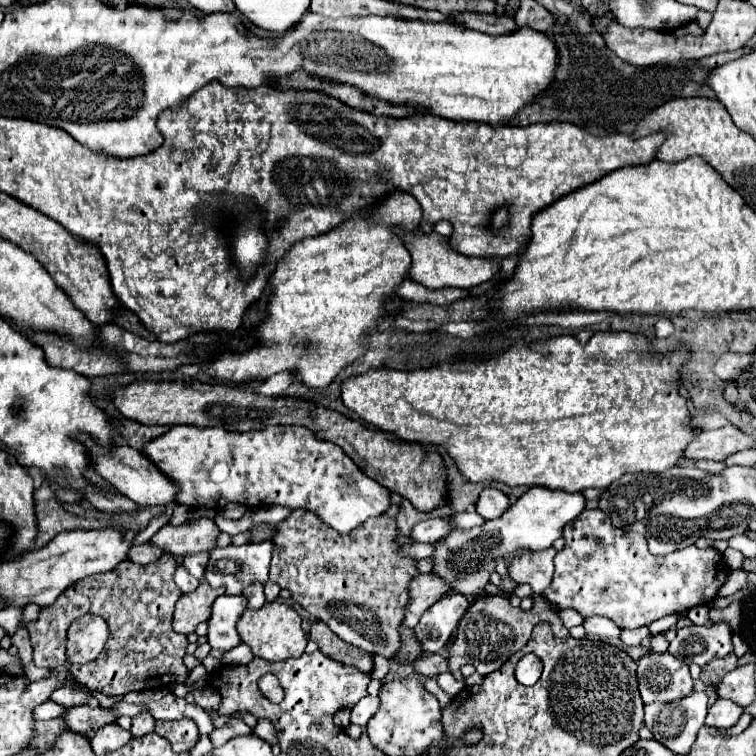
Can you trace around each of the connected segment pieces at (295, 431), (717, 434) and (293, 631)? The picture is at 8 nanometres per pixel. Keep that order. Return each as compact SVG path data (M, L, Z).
M173 426L169 428L165 434L161 434L159 438L151 440L151 442L145 442L143 444L143 454L173 482L177 484L179 488L179 496L177 496L177 504L181 506L189 506L189 508L211 508L211 510L219 510L219 504L221 508L229 502L239 502L247 508L263 508L263 506L273 506L273 504L279 504L279 506L287 506L291 510L295 508L305 508L309 512L315 512L323 518L325 524L329 524L333 530L337 530L339 534L349 534L353 528L357 528L359 524L363 524L367 518L371 516L381 516L387 508L389 508L389 490L383 488L381 484L377 484L375 480L371 480L367 474L363 474L359 470L359 466L333 442L327 442L327 440L317 440L305 426L269 426L261 432L227 432L223 428L195 428L195 426Z
M725 424L721 428L701 430L697 438L693 438L685 448L683 458L689 458L689 460L705 458L705 460L721 462L725 456L745 448L751 448L751 436L743 434L731 424Z
M267 602L259 610L247 608L237 622L237 634L239 634L241 642L253 650L255 656L265 658L267 662L277 662L277 660L281 662L281 660L289 660L289 658L299 658L307 646L307 636L301 628L299 614L291 606L279 604L279 602Z

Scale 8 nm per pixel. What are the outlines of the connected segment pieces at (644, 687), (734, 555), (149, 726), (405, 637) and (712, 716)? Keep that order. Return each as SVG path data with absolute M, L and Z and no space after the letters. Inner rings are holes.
M651 652L639 658L637 678L643 704L673 702L693 692L693 680L687 664L669 652Z
M727 548L725 554L723 554L723 560L725 560L725 564L727 564L729 568L737 570L737 568L741 566L741 562L743 562L743 554L737 552L737 550L733 550L733 548Z
M141 712L133 718L131 734L133 734L133 738L141 738L141 736L153 732L153 726L155 726L155 718L149 712Z
M401 628L401 652L397 656L397 662L401 664L411 664L417 656L423 656L423 650L421 650L421 642L417 642L417 636L413 634L411 628Z
M717 700L711 708L709 708L709 714L707 714L707 720L705 724L707 726L713 726L713 728L733 728L739 720L739 716L743 714L743 708L737 706L735 702L729 702L729 700Z

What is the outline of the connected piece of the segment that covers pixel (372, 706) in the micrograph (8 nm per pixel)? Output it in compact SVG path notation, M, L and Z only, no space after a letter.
M365 696L351 708L351 722L357 726L365 726L377 710L379 710L379 696Z

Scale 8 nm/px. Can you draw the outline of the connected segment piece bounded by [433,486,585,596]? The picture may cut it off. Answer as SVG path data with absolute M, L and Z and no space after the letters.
M533 486L515 504L511 504L501 518L489 520L481 528L455 530L445 540L437 542L435 544L435 570L433 572L453 580L455 582L453 590L457 590L459 594L473 596L475 590L479 590L481 586L485 586L489 582L489 574L495 570L495 558L501 558L505 554L517 554L523 548L525 550L549 548L557 538L563 536L563 528L573 518L577 518L583 512L583 508L585 508L585 496L583 494L567 494L567 492L561 492L561 490L547 490L547 488L541 488L541 486Z

